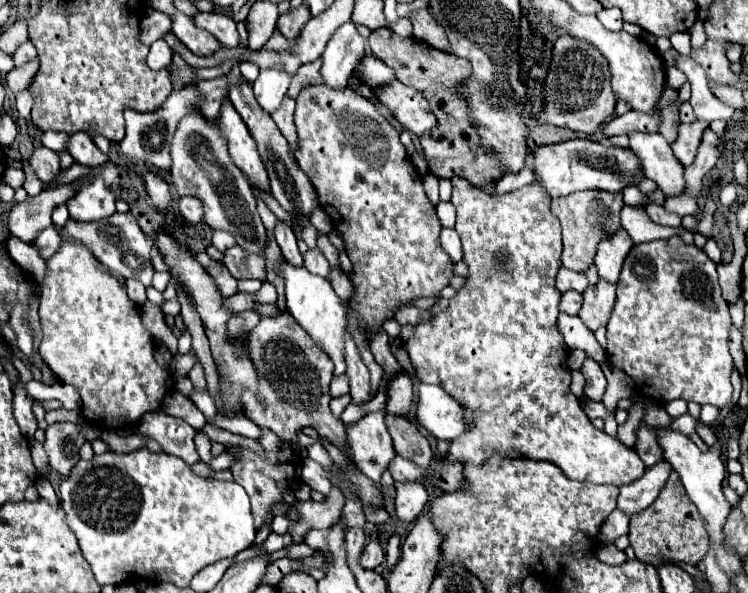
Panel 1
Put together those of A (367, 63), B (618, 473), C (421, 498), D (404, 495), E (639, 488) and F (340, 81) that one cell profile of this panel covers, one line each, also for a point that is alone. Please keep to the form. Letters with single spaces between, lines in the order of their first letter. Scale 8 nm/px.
A
B
C D
E
F

